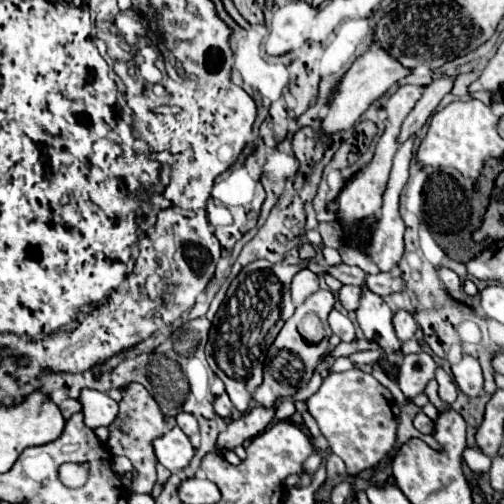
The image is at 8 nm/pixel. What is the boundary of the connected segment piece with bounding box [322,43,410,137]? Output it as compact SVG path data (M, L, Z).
M374 43L362 57L358 57L354 61L350 71L344 75L344 79L340 83L340 89L330 99L330 111L324 117L324 121L322 121L324 133L330 137L336 131L350 129L360 119L360 115L372 105L372 101L380 99L394 83L398 83L406 75L410 75L410 69L404 67L392 53L384 51L379 43Z

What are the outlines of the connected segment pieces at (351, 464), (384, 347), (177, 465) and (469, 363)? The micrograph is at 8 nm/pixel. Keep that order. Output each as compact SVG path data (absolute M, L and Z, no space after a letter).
M360 369L332 373L322 381L318 393L314 393L306 403L310 415L320 427L320 433L328 439L330 451L346 463L348 475L372 469L394 447L400 411L392 393L370 373Z
M364 289L362 303L360 303L356 315L358 315L360 329L364 331L364 337L368 341L376 341L378 349L382 351L382 357L398 367L404 359L404 355L400 353L402 345L394 333L392 311L382 301L382 297Z
M174 427L172 431L156 439L154 451L160 465L164 465L172 473L178 473L188 467L190 459L194 457L194 447L190 445L190 439L182 433L180 427Z
M464 355L460 363L452 365L452 373L454 373L454 379L456 379L456 383L464 395L478 397L484 391L482 369L474 357Z

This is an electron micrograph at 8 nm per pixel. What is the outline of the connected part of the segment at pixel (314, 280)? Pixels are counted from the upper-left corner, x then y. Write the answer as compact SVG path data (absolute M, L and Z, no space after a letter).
M302 269L294 279L292 279L292 301L294 305L300 305L304 303L312 293L318 291L318 277L308 271L308 269Z

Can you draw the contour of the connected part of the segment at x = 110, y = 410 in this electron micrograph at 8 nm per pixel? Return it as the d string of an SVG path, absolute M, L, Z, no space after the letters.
M84 389L80 395L80 403L84 405L84 423L90 429L110 427L118 415L118 403L96 389Z

